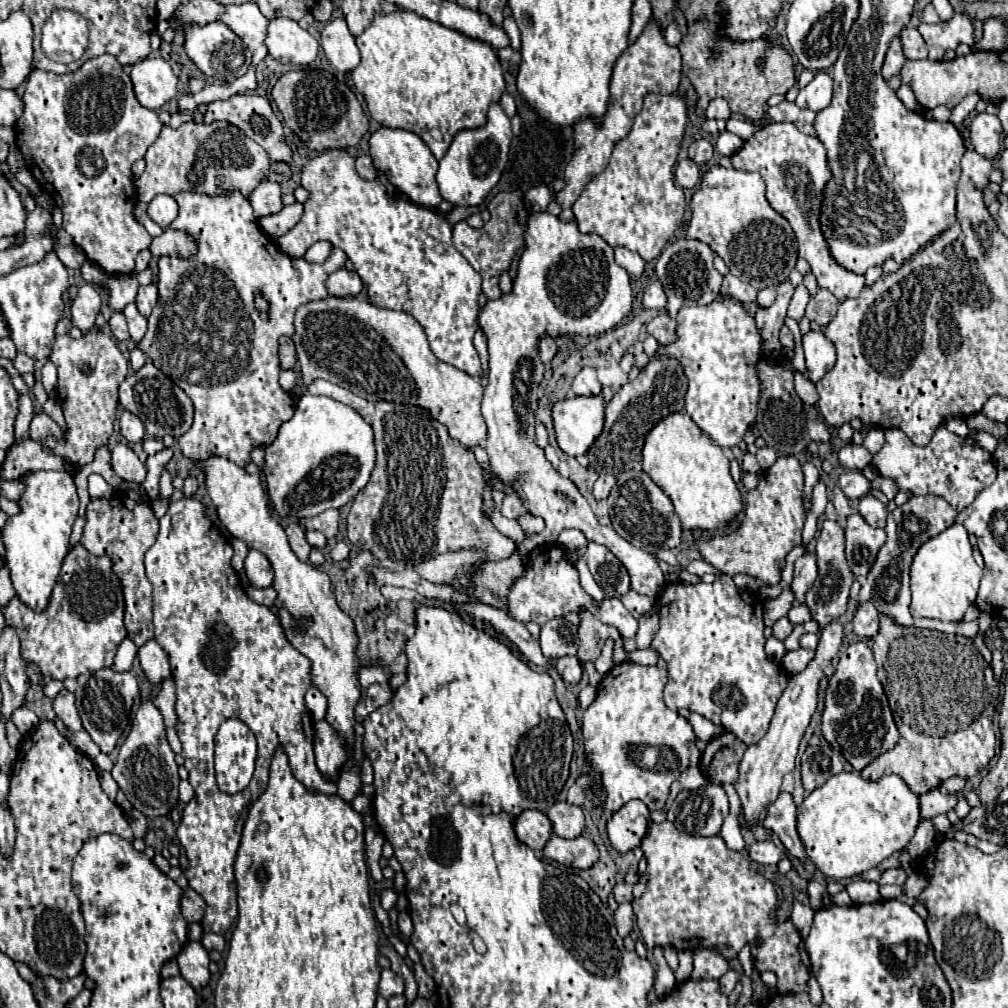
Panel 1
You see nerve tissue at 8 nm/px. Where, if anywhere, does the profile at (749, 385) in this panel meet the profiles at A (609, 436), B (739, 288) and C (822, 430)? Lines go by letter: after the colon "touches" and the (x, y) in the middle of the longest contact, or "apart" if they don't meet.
A: touches (683, 372)
B: touches (734, 300)
C: touches (760, 388)

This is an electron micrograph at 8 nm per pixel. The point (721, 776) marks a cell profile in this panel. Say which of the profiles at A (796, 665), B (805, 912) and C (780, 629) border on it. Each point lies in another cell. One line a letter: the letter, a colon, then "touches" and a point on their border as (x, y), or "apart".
A: apart
B: apart
C: apart

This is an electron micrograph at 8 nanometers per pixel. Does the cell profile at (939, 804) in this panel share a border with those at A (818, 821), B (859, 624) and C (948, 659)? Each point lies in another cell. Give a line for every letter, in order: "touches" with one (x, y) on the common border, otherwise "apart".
A: touches (918, 809)
B: apart
C: touches (928, 791)

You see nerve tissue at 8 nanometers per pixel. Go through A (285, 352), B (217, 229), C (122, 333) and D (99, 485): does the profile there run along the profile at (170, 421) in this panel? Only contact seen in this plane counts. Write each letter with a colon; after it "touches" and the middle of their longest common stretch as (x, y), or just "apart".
A: apart
B: touches (182, 389)
C: apart
D: apart

